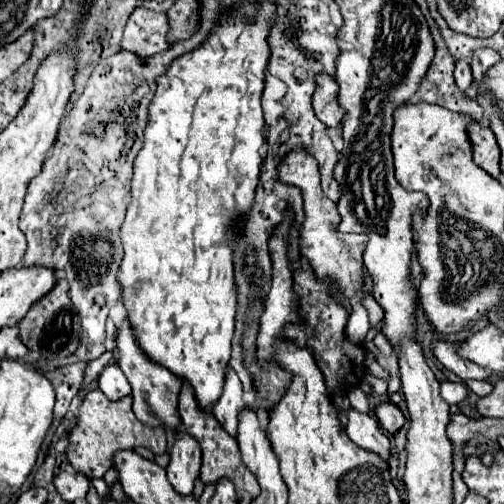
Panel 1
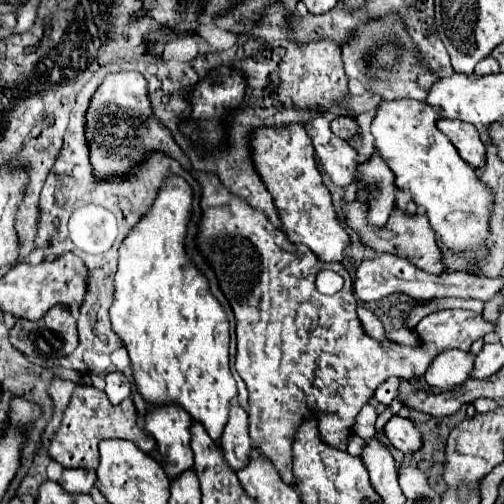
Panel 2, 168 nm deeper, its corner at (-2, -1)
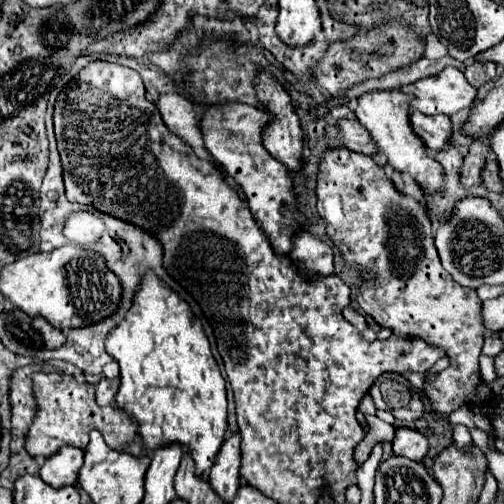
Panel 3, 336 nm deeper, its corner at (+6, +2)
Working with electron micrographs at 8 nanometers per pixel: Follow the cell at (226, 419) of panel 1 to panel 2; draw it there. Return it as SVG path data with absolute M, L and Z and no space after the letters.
M232 400L230 416L224 426L220 444L224 448L224 456L228 464L234 470L240 470L246 466L252 452L252 440L248 436L248 414L236 400Z

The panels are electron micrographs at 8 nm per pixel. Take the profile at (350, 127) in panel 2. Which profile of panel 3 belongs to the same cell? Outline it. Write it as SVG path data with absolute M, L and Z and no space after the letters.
M340 119L336 125L338 125L338 129L344 137L344 145L348 145L348 149L360 151L366 155L376 153L376 143L372 141L370 133L364 127L360 127L354 119Z

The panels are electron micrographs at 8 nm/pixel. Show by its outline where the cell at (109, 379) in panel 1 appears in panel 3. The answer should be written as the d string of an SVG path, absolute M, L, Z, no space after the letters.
M104 379L104 381L100 381L96 385L96 401L98 401L98 405L104 407L104 405L114 403L114 397L118 393L118 385L120 385L118 379Z

